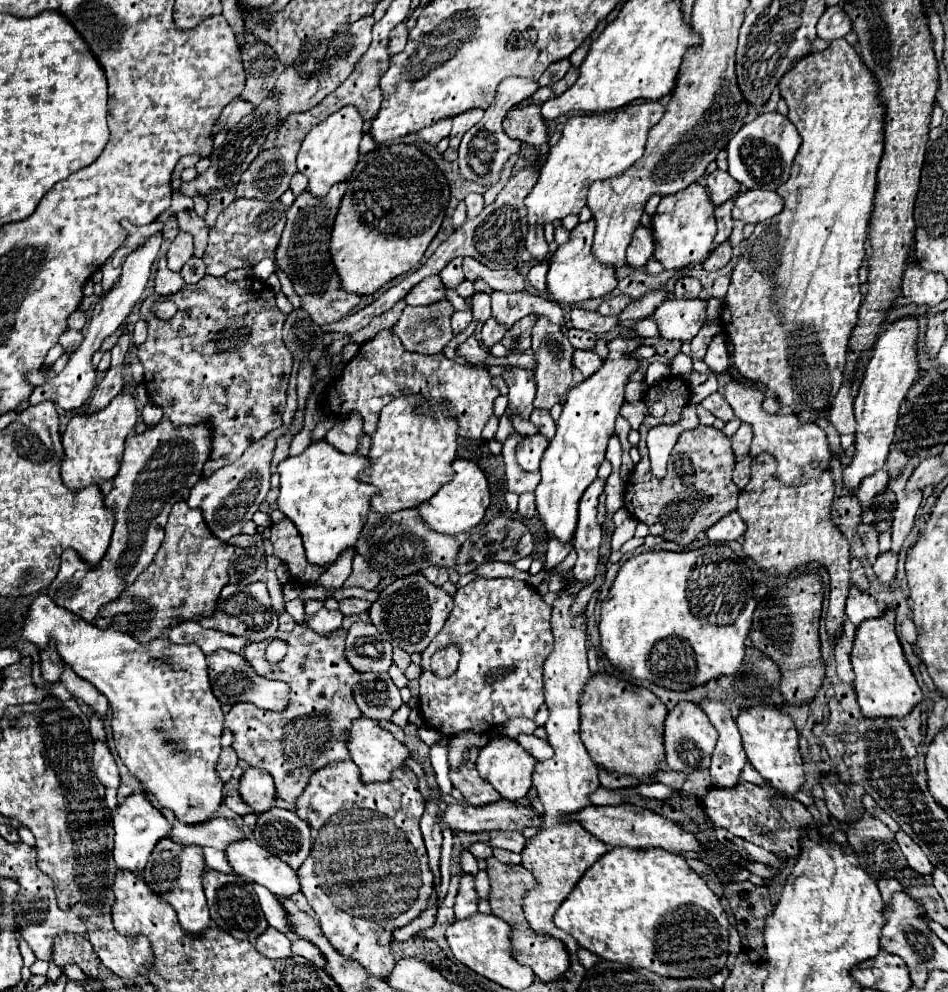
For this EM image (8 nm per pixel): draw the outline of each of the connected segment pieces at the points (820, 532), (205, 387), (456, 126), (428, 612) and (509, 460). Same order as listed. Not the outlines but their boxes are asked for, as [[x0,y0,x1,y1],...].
[[737,454,851,638],[139,276,291,476],[449,110,483,148],[369,574,453,654],[503,432,523,466]]

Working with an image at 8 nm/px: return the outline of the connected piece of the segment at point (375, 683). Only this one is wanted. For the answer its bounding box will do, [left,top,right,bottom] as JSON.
[353,674,403,720]

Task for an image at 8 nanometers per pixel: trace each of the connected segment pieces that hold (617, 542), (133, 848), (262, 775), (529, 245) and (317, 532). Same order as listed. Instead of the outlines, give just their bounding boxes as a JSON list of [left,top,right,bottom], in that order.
[[611,516,639,550],[113,790,171,874],[239,768,275,814],[525,228,547,260],[277,440,377,568]]

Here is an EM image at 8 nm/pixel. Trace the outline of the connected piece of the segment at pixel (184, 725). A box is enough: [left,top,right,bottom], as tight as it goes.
[23,594,223,824]

